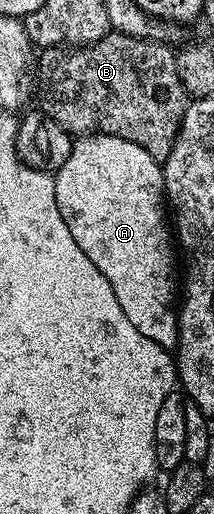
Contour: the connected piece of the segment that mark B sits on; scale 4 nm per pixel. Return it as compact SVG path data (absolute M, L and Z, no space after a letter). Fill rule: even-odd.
M109 31L92 45L45 49L38 57L39 112L54 119L73 135L105 133L138 143L155 161L163 163L176 142L176 133L190 104L189 94L178 79L176 53L168 50L163 41L150 41L143 37L131 37L125 33Z

